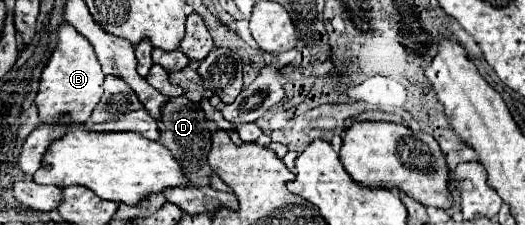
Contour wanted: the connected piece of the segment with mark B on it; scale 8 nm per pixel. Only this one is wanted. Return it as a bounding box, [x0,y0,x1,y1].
[35,23,105,125]

